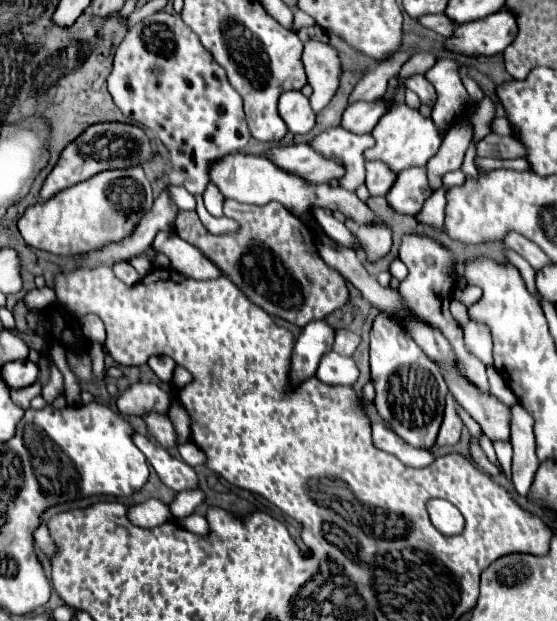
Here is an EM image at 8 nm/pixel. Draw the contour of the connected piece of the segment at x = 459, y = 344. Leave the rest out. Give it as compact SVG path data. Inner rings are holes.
M405 236L401 250L399 250L399 258L409 268L409 276L399 286L403 300L407 300L407 308L411 308L415 312L415 316L419 316L419 320L427 320L427 324L435 324L435 328L439 328L439 332L443 332L443 336L447 336L447 340L451 340L451 346L455 348L455 356L459 356L459 370L463 372L463 376L467 376L467 380L471 380L471 384L475 384L475 388L483 388L483 392L489 392L485 366L465 350L461 326L453 320L453 316L449 312L449 300L451 300L451 290L453 290L449 272L455 268L451 254L431 238Z

